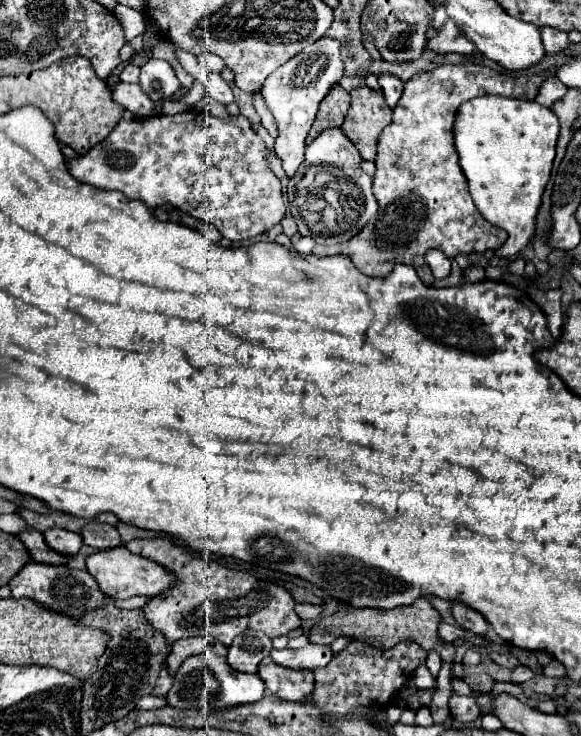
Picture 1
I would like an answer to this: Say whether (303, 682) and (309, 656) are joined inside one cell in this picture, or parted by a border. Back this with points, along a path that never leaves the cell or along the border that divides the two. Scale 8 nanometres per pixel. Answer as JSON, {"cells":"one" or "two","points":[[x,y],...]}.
{"cells":"two","points":[[270,655],[271,660],[273,660],[275,664],[283,666],[283,668],[313,671]]}

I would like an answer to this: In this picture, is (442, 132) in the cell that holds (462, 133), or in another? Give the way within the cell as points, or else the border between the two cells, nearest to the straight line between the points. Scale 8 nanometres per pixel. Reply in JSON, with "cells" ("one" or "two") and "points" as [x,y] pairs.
{"cells":"two","points":[[469,188],[463,170],[459,166],[459,155],[453,142],[453,126],[457,110],[459,106],[463,105],[463,102],[479,96],[502,96]]}

